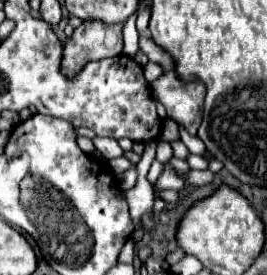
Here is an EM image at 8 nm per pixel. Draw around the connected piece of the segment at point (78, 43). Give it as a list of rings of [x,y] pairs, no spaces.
[[[83,22],[63,46],[61,74],[75,78],[89,60],[119,56],[123,52],[123,26],[103,26],[101,22]]]

